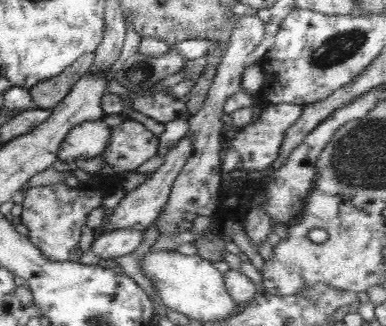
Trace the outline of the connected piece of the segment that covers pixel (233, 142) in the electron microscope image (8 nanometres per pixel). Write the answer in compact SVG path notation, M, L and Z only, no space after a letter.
M269 104L264 107L258 121L239 129L235 137L227 139L228 148L234 147L240 153L242 169L260 171L274 163L286 132L298 121L304 108L304 105L296 104Z

